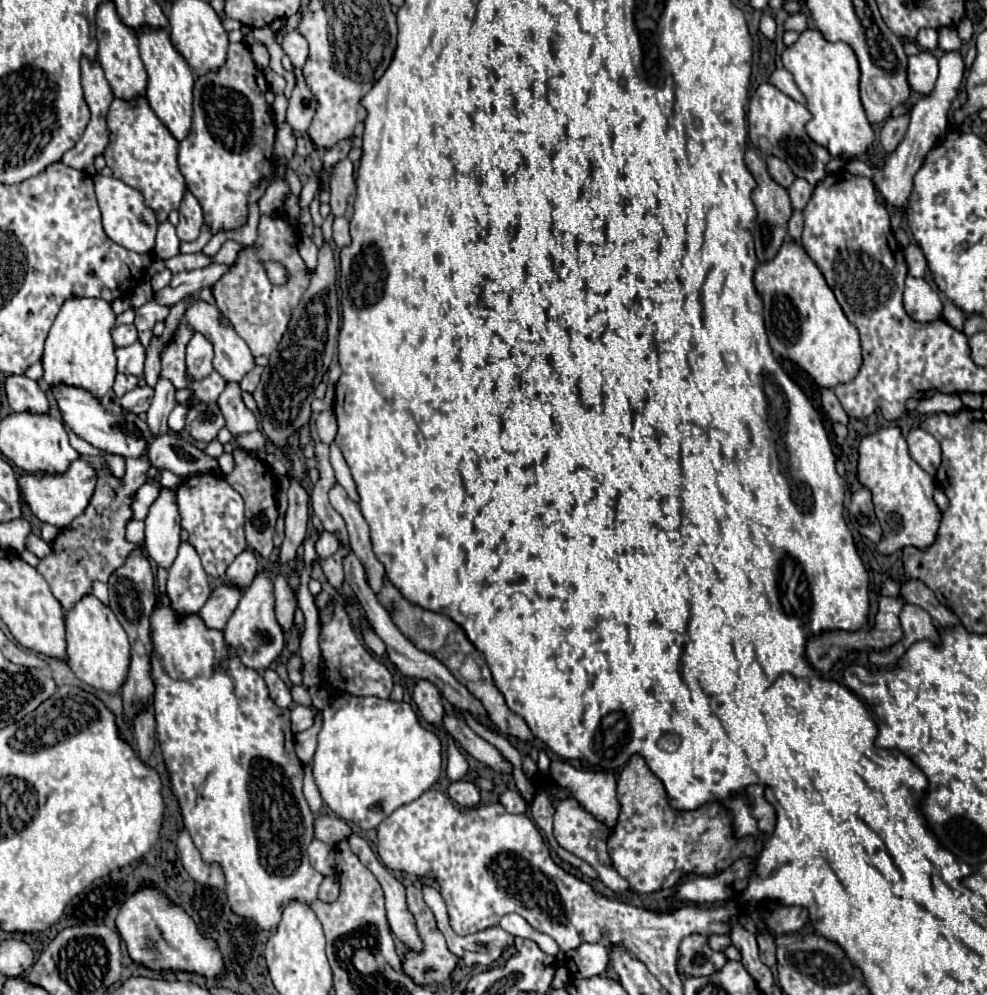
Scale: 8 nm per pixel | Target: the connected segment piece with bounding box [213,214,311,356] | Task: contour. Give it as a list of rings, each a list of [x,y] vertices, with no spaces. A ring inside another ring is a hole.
[[[261,214],[255,244],[239,250],[231,268],[213,284],[215,306],[219,308],[221,316],[235,328],[235,332],[247,342],[253,356],[271,356],[275,352],[275,346],[281,342],[287,330],[287,322],[291,320],[291,310],[295,310],[303,290],[309,286],[311,272],[299,256],[297,244],[299,230],[293,228],[285,216]],[[265,262],[281,262],[289,274],[287,282],[281,286],[271,284],[263,266]]]

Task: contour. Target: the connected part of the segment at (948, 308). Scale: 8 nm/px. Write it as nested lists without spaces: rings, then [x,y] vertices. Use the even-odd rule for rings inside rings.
[[[945,298],[943,300],[943,318],[951,324],[951,326],[955,326],[957,330],[963,330],[963,320],[965,320],[965,314],[949,300],[949,298]]]

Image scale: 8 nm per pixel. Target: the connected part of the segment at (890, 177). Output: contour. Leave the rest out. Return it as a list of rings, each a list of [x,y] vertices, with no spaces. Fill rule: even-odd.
[[[959,50],[945,52],[939,58],[939,78],[935,82],[935,90],[931,94],[923,96],[913,106],[907,134],[899,142],[899,146],[891,154],[885,154],[885,158],[883,158],[883,162],[879,166],[871,166],[859,159],[850,160],[846,165],[846,169],[852,174],[871,178],[875,182],[875,190],[887,202],[887,206],[893,206],[895,210],[901,210],[905,214],[907,204],[909,204],[909,196],[911,196],[911,190],[913,190],[913,176],[917,174],[925,154],[933,146],[937,146],[945,136],[947,114],[949,114],[949,108],[951,108],[951,102],[957,96],[957,88],[959,88],[959,84],[963,80],[963,74],[965,74],[965,64],[963,64],[963,56],[959,54]]]

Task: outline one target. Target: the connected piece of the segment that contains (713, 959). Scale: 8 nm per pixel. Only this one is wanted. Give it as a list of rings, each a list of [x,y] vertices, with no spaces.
[[[689,934],[679,946],[679,974],[681,976],[709,976],[727,962],[723,952],[709,946],[709,936]]]

